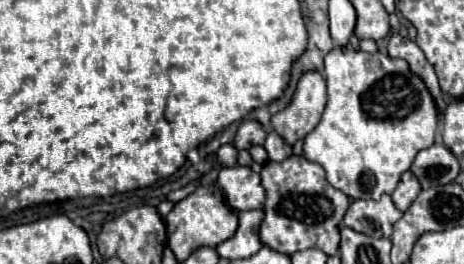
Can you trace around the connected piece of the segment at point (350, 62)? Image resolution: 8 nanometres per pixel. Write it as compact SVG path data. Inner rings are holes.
M347 44L347 46L337 46L337 48L333 48L333 50L325 56L325 72L323 72L323 74L325 74L325 80L327 80L327 96L329 96L329 100L327 100L327 108L325 108L325 112L323 112L319 124L317 124L315 130L309 132L307 138L305 138L305 144L303 144L303 154L305 154L305 158L307 158L309 162L321 164L321 166L325 168L325 172L327 172L329 184L335 186L337 190L345 192L347 196L355 198L355 200L359 200L359 198L373 198L373 200L377 200L377 198L381 198L383 194L391 194L391 192L397 188L397 182L399 182L401 174L407 172L409 166L413 164L413 158L417 156L417 152L423 150L423 148L433 146L433 142L435 142L435 132L437 132L437 124L439 124L439 108L437 108L435 98L431 96L429 88L425 86L425 82L423 82L417 74L413 74L413 72L409 70L409 64L407 64L405 60L401 60L401 58L389 58L387 54L381 54L381 52L373 52L373 54L361 52L361 50L355 50L355 48L349 46L349 44Z

